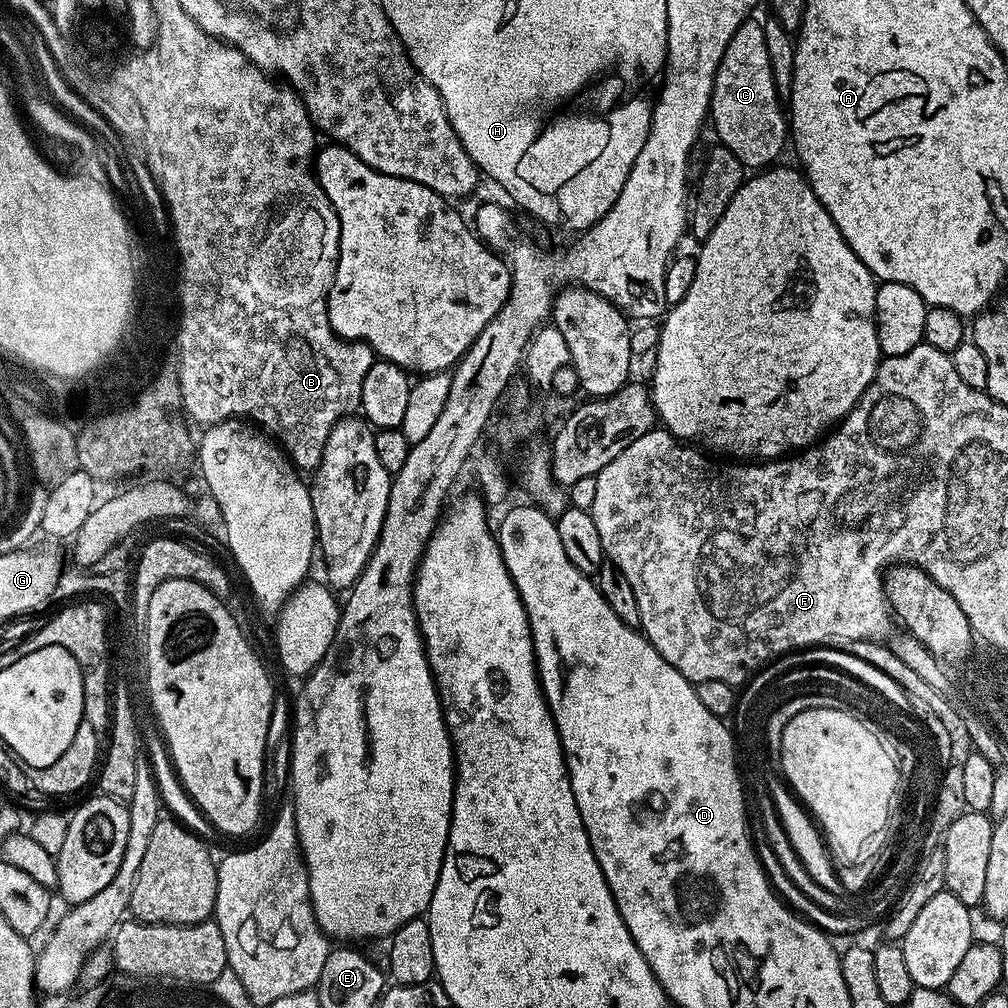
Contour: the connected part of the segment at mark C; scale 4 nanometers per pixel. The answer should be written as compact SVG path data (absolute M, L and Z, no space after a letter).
M749 18L734 30L734 36L726 46L726 52L722 54L722 62L716 71L714 86L712 87L712 107L710 109L710 124L716 127L716 136L723 147L731 150L745 169L764 170L775 165L784 148L784 140L789 139L790 124L786 119L786 108L782 103L782 97L775 86L774 74L771 72L770 57L766 52L766 39L764 25L756 18Z

